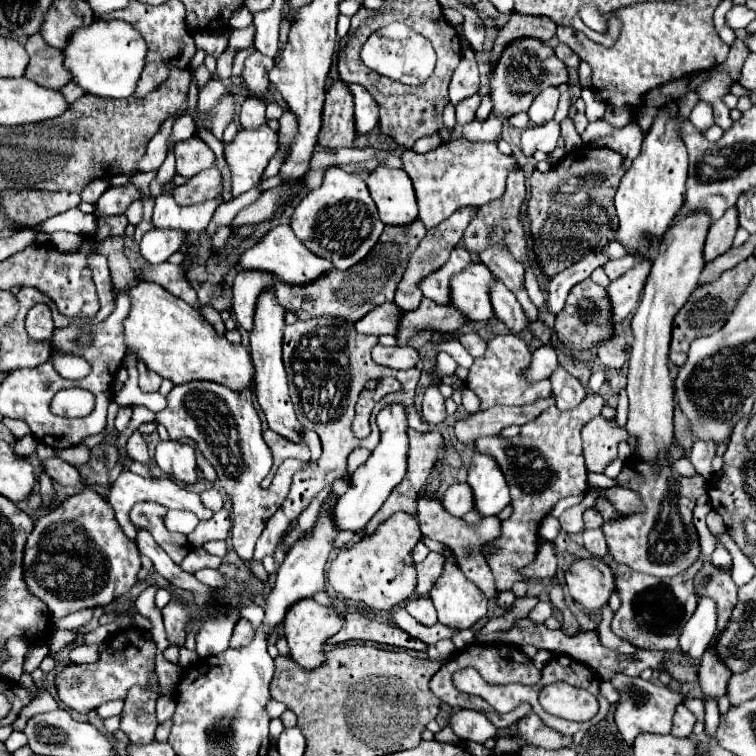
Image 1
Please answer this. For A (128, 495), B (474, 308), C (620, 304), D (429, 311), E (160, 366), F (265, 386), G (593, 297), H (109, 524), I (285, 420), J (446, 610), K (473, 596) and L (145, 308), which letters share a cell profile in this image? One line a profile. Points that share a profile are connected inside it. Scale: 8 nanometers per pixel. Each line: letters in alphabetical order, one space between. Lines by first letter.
A
B
C
D
E L
F I
G
H
J K

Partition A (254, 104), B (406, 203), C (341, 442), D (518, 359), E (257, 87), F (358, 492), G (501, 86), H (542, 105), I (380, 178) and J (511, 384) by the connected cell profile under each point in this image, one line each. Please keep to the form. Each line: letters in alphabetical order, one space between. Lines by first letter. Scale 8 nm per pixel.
A
B I
C
D J
E
F
G
H

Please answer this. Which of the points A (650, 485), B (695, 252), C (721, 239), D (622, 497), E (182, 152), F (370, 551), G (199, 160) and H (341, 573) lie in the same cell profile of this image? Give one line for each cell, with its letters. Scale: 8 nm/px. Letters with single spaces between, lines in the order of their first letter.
A
B
C
D
E G
F H

